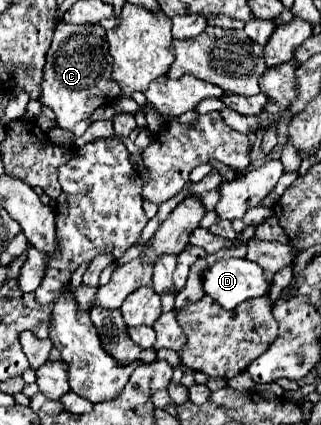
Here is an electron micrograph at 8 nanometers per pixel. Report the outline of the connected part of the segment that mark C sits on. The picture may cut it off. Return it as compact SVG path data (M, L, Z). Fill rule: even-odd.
M67 24L55 26L53 42L47 50L47 62L43 66L43 94L41 104L55 112L55 122L69 130L83 118L91 116L99 106L111 104L121 96L121 86L111 78L113 58L105 30L99 24Z

